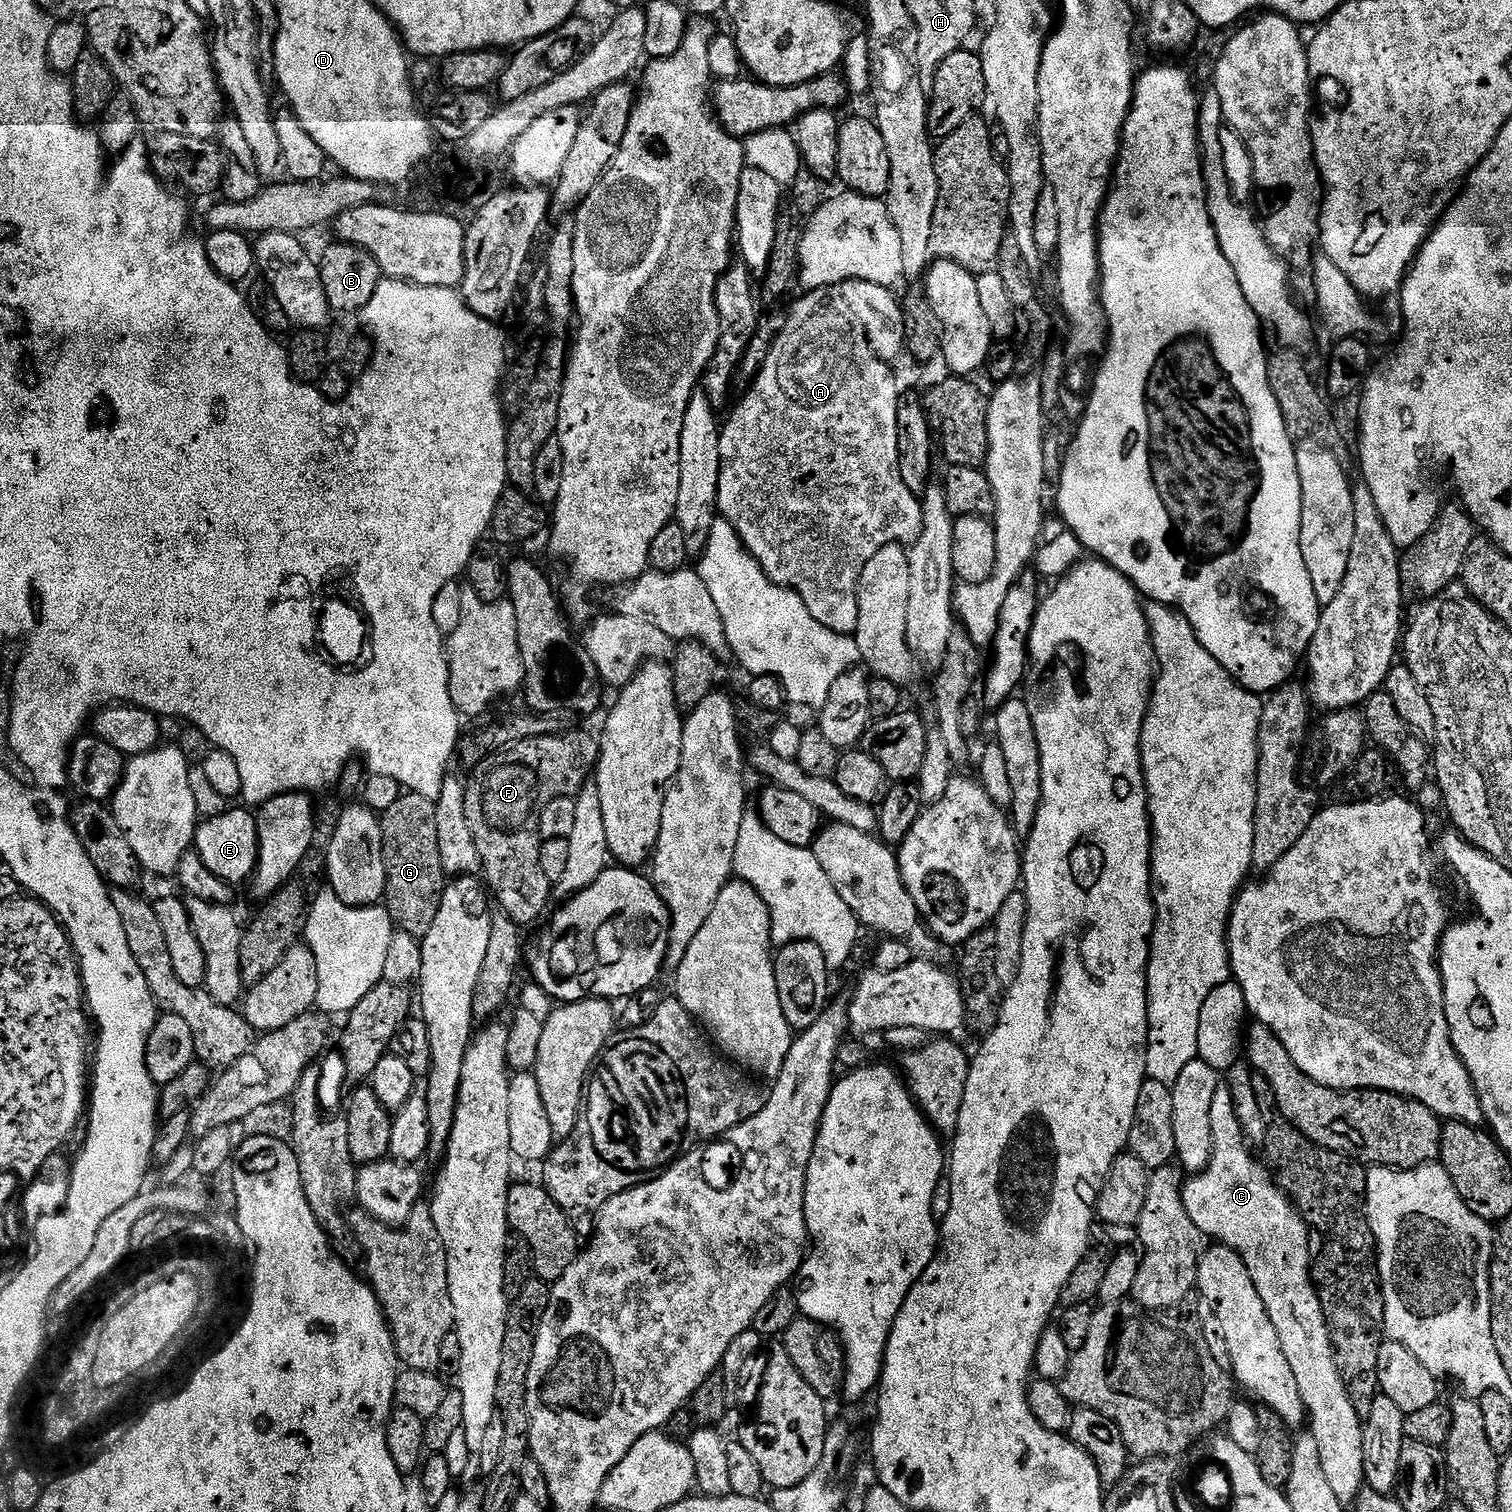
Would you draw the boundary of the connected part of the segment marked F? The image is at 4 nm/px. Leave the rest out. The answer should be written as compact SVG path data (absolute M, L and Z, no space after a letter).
M577 730L567 735L544 736L538 737L535 740L528 740L522 744L522 750L524 750L524 764L496 764L493 768L488 768L485 772L478 773L472 781L470 779L467 781L466 818L470 821L470 830L474 830L474 842L478 842L478 854L480 855L483 879L486 881L487 887L490 889L491 895L494 897L499 911L505 912L515 924L527 926L527 924L534 923L535 920L547 910L548 895L551 897L554 892L554 885L546 878L546 874L542 874L542 862L538 862L541 841L540 819L542 818L542 810L546 810L546 806L550 802L554 802L554 798L558 798L559 796L570 796L574 798L584 789L584 785L589 783L590 777L593 775L596 761L600 758L600 742L595 735L592 737L588 732Z

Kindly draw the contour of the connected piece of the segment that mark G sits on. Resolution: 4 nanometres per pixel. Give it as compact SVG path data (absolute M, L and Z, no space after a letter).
M417 792L401 794L398 802L394 802L394 806L380 816L380 829L384 835L386 862L383 903L399 931L423 938L430 926L434 926L434 918L446 887L446 857L438 850L442 825L436 820L436 802Z

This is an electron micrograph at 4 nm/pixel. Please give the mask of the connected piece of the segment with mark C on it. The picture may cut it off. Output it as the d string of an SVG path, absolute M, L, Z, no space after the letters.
M1220 1083L1218 1094L1214 1094L1210 1120L1210 1128L1214 1134L1214 1150L1208 1166L1201 1172L1189 1175L1182 1185L1186 1214L1190 1214L1190 1220L1198 1226L1205 1238L1217 1245L1234 1249L1242 1258L1246 1270L1250 1270L1254 1290L1258 1290L1258 1298L1262 1298L1266 1314L1270 1314L1270 1322L1274 1322L1274 1330L1278 1330L1278 1342L1282 1342L1286 1362L1290 1362L1290 1370L1294 1370L1294 1379L1298 1382L1298 1390L1302 1393L1302 1402L1310 1421L1310 1434L1318 1442L1322 1470L1330 1482L1330 1487L1334 1489L1334 1494L1338 1494L1338 1498L1346 1506L1351 1505L1366 1488L1364 1426L1354 1402L1348 1397L1348 1388L1338 1370L1326 1314L1322 1310L1320 1296L1316 1293L1313 1237L1310 1235L1308 1223L1301 1218L1295 1203L1280 1189L1273 1173L1261 1161L1261 1165L1256 1161L1256 1156L1252 1153L1255 1151L1244 1139L1238 1114L1234 1114L1234 1098L1230 1098L1227 1083Z

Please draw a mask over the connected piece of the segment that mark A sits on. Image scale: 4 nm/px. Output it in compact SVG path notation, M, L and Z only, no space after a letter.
M813 288L803 293L805 296L793 306L792 309L787 309L784 317L784 325L782 330L776 334L776 341L772 343L772 349L768 351L766 362L762 366L762 370L757 374L756 379L751 381L748 393L741 398L736 404L736 409L732 412L732 417L727 421L723 421L720 429L720 445L722 446L722 470L718 478L718 502L716 507L719 515L726 521L730 522L730 526L734 526L734 530L738 534L738 538L744 543L744 549L754 557L762 566L762 570L774 581L778 586L783 588L792 588L802 598L802 602L806 602L806 610L810 610L810 614L814 614L814 619L822 622L822 626L826 626L826 630L834 630L843 636L851 636L856 631L858 626L858 582L862 578L862 570L866 570L866 562L870 562L870 558L874 558L874 554L878 554L878 550L882 550L882 546L890 546L891 544L903 544L911 546L921 536L922 522L924 515L921 510L921 497L915 496L906 488L902 482L901 471L898 466L898 402L902 393L901 386L896 385L896 376L892 373L893 365L889 361L878 358L878 354L874 354L874 350L870 346L870 342L866 338L866 334L862 330L862 326L856 318L850 315L845 309L843 303L839 299L836 300L831 295L833 294L826 288Z

